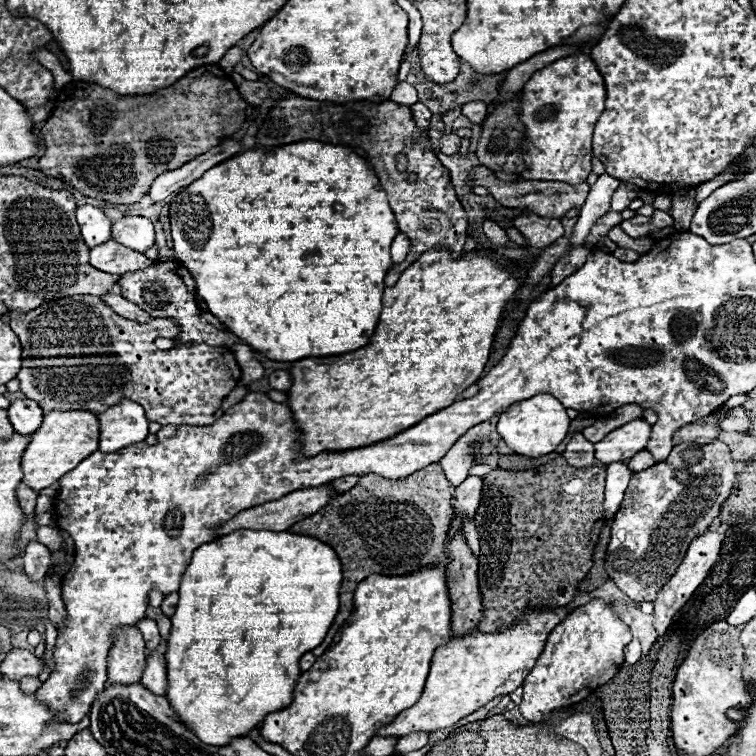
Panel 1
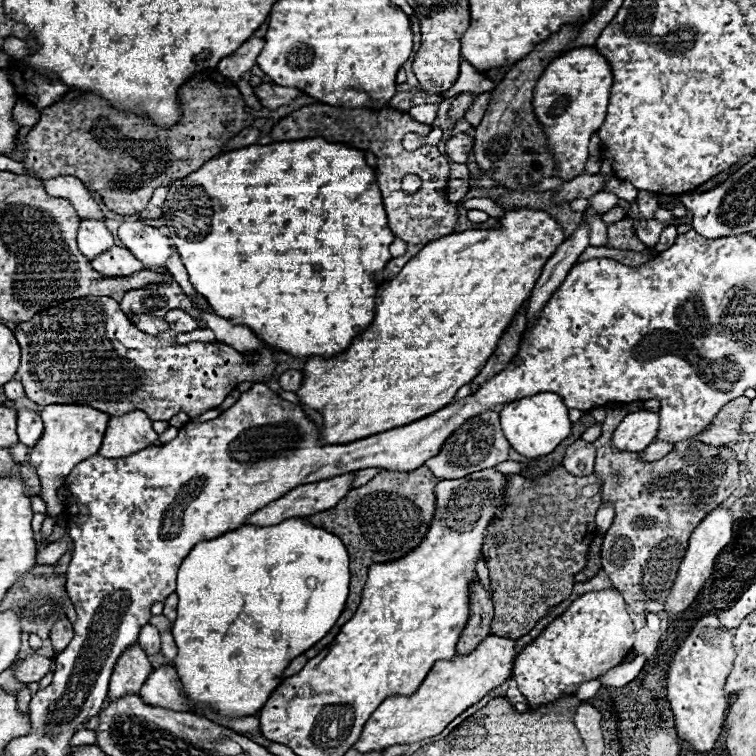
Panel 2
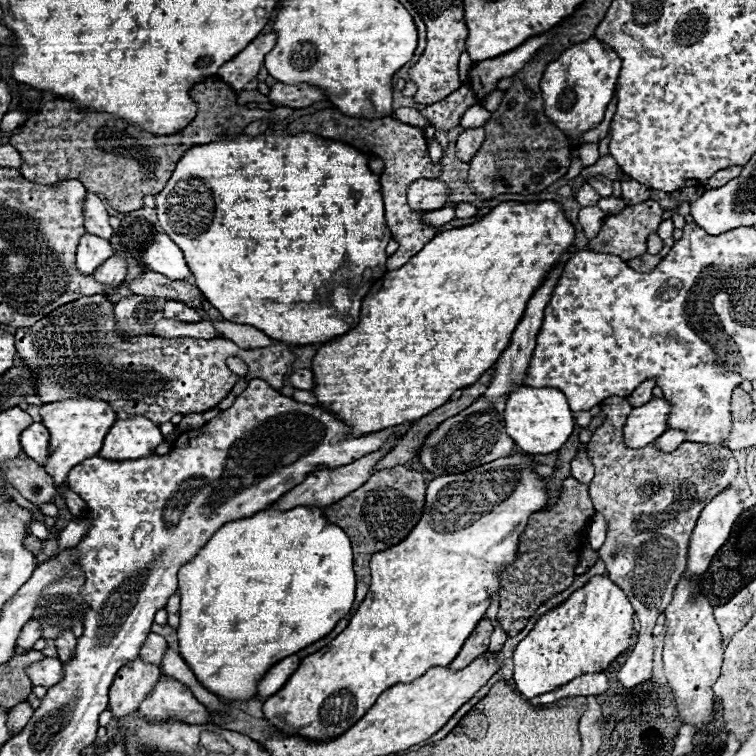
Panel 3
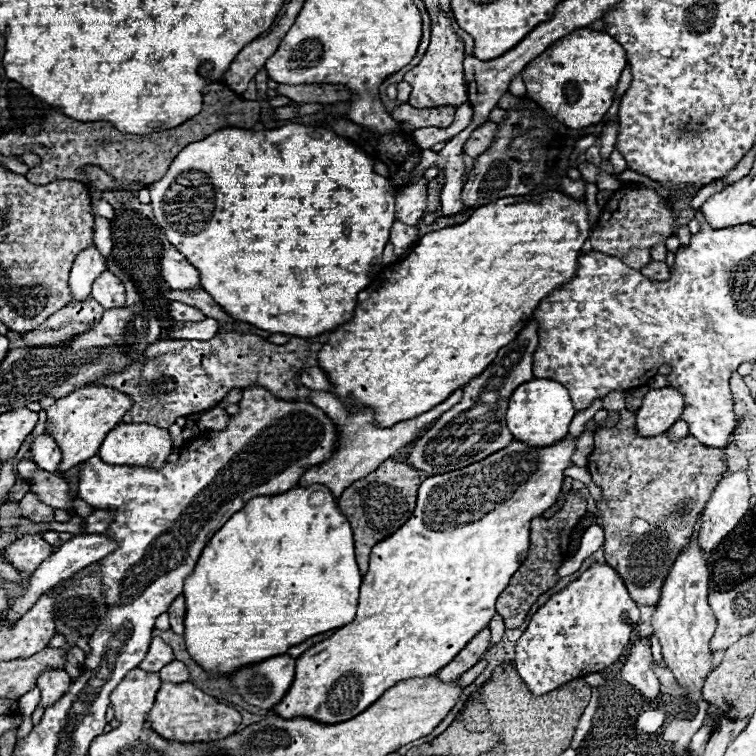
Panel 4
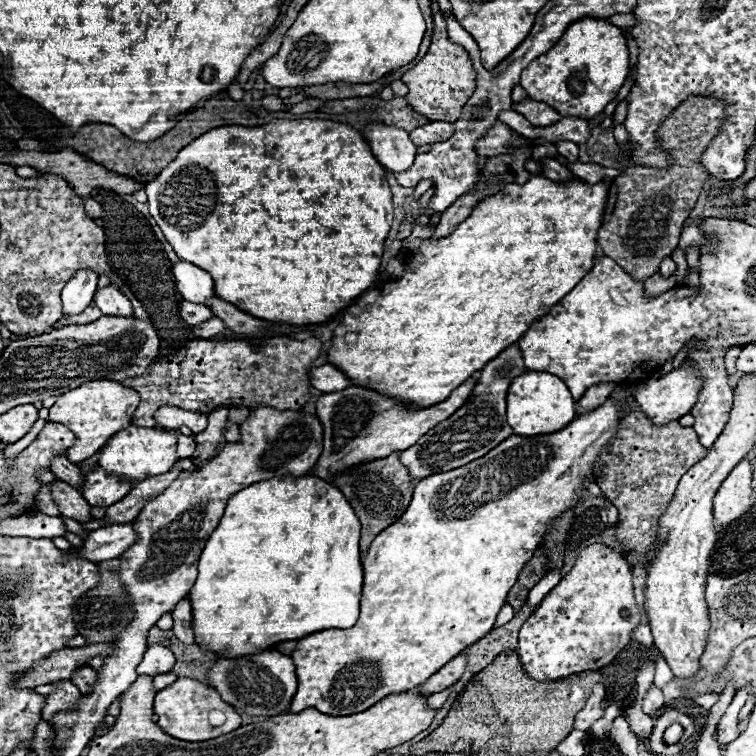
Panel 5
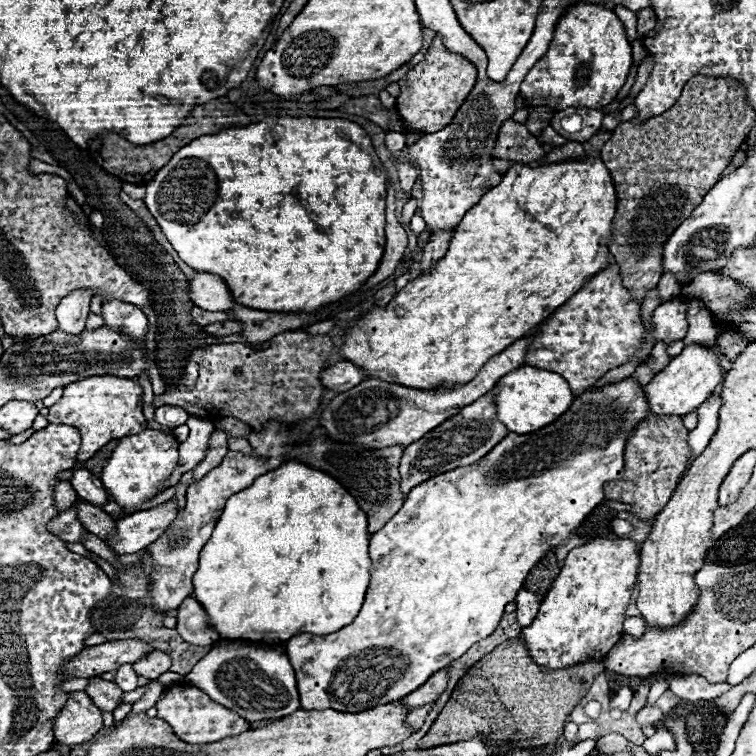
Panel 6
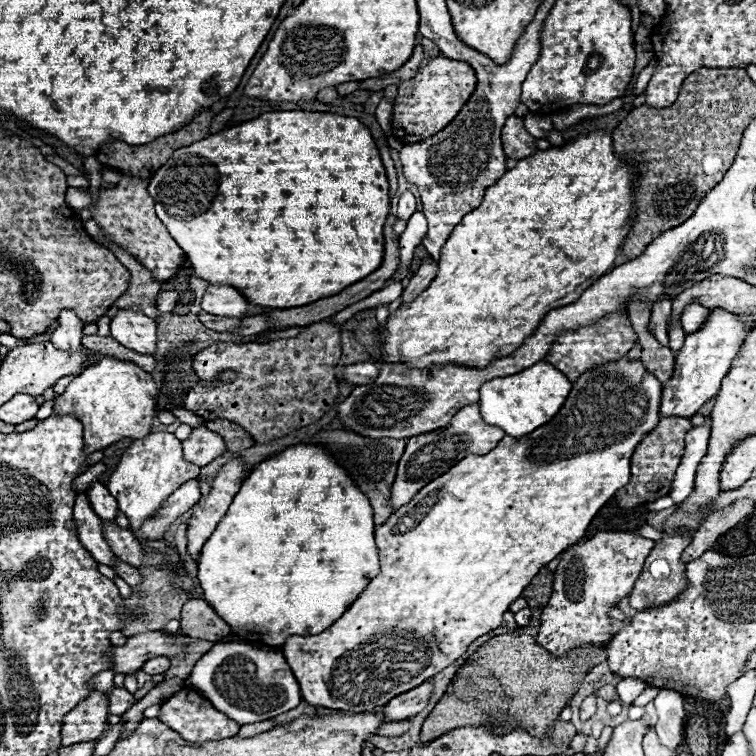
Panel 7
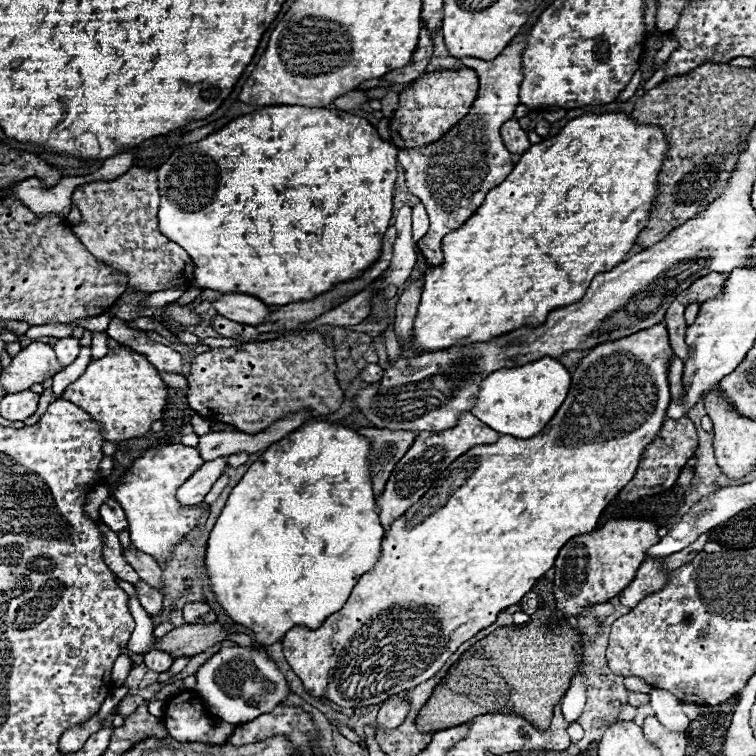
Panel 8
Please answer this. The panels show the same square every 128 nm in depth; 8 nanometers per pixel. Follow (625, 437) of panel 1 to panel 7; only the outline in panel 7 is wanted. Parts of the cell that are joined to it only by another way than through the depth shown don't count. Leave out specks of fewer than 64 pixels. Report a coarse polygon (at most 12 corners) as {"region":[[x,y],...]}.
{"region":[[726,310],[686,336],[662,416],[694,416],[720,390],[750,328]]}

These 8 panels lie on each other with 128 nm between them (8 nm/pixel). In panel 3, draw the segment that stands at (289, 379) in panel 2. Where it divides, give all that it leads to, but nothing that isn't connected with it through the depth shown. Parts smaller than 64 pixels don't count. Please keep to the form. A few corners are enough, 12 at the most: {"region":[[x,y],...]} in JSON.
{"region":[[300,368],[290,374],[298,390],[312,390],[312,370]]}

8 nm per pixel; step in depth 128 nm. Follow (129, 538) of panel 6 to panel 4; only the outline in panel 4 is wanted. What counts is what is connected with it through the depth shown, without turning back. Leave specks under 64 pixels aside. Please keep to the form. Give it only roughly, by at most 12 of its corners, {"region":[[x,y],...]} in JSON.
{"region":[[102,534],[64,542],[30,576],[26,592],[10,606],[18,620],[34,600],[78,570],[116,550]]}

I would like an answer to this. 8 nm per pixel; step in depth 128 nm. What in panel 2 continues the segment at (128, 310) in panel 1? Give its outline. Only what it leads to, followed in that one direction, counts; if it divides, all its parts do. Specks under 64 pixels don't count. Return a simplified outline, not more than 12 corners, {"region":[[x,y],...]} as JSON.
{"region":[[150,314],[130,316],[136,328],[156,336],[168,328],[162,318]]}

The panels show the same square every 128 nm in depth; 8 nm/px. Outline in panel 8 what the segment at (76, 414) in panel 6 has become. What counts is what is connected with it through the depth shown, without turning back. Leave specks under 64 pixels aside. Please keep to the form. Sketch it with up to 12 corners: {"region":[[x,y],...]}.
{"region":[[130,348],[108,352],[62,398],[106,442],[146,436],[166,384]]}

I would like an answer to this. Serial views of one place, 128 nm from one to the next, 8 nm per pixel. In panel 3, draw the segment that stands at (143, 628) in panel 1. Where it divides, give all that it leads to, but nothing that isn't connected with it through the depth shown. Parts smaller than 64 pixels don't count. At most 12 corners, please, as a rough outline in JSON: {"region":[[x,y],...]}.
{"region":[[160,634],[146,636],[140,656],[158,666],[162,662],[166,640]]}

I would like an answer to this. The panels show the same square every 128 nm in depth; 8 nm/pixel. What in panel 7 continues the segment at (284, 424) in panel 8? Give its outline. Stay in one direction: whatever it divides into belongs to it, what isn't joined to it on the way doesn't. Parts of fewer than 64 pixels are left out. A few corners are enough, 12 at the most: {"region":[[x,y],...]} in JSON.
{"region":[[206,426],[182,442],[186,460],[210,464],[226,452],[224,440]]}

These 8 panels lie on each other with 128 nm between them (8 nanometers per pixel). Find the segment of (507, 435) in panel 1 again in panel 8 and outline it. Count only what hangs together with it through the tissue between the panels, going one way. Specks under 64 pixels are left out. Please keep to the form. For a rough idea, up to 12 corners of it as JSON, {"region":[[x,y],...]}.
{"region":[[554,358],[496,370],[472,414],[500,434],[538,434],[566,400]]}

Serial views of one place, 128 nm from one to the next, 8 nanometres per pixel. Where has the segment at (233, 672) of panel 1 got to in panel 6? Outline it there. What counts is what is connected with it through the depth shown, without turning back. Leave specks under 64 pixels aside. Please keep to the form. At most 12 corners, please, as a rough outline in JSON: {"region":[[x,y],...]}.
{"region":[[290,460],[228,498],[194,596],[222,638],[352,624],[368,522]]}

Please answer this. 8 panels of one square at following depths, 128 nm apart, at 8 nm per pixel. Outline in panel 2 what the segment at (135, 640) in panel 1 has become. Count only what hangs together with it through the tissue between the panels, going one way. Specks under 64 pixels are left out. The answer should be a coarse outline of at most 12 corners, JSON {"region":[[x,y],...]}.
{"region":[[138,644],[116,662],[108,698],[138,694],[152,664]]}

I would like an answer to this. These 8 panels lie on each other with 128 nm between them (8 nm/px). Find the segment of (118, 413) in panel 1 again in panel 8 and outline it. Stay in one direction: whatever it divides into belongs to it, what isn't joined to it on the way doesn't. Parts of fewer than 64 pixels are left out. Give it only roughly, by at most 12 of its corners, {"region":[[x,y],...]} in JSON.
{"region":[[198,448],[146,450],[112,496],[132,544],[168,560],[200,508],[176,490],[204,464]]}

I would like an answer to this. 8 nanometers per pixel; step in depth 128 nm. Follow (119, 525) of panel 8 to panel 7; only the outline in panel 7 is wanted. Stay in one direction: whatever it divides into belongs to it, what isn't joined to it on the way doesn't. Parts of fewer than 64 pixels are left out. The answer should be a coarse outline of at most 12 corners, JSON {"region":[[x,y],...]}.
{"region":[[92,482],[86,490],[94,512],[114,520],[118,504],[108,488]]}

